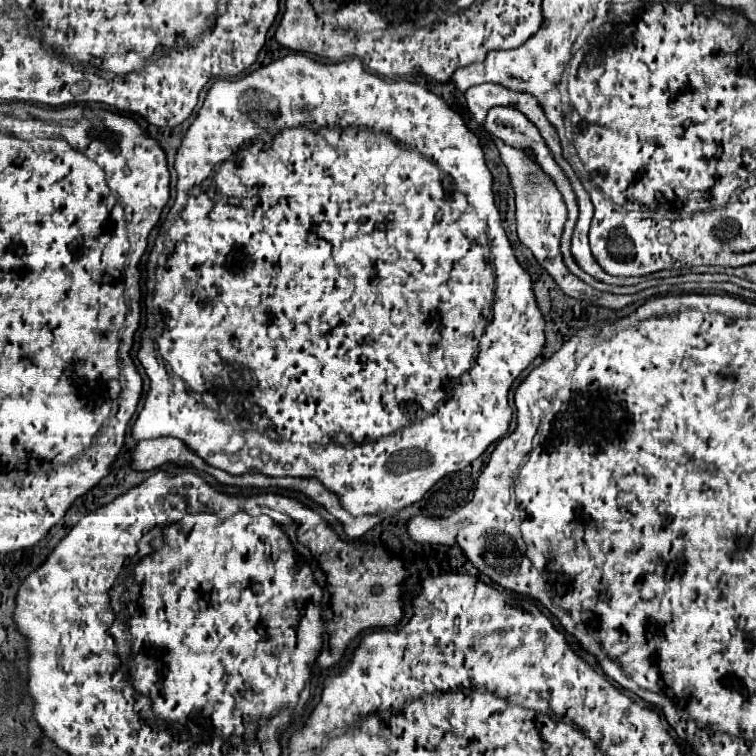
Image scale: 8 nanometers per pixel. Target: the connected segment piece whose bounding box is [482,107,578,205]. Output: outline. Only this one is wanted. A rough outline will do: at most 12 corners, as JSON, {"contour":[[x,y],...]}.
{"contour":[[492,107],[482,129],[516,149],[534,149],[564,201],[576,203],[568,177],[524,113]]}

